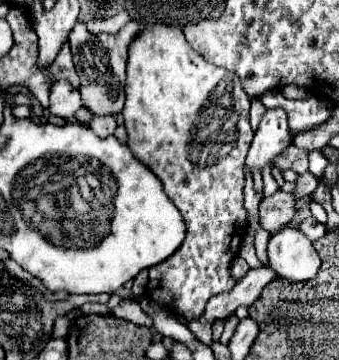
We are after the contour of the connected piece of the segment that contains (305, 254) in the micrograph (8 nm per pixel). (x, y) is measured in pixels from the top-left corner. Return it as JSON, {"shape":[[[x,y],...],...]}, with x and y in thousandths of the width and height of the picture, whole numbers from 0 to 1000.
{"shape":[[[832,636],[791,669],[791,742],[826,775],[909,781],[944,747],[944,708],[885,636]]]}

